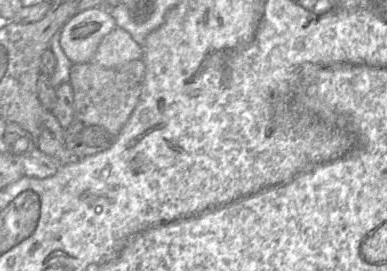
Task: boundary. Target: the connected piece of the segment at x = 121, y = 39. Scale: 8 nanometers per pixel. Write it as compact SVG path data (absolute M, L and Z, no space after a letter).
M116 27L101 40L89 63L113 68L132 60L139 60L142 55L142 47L131 35L126 30Z

